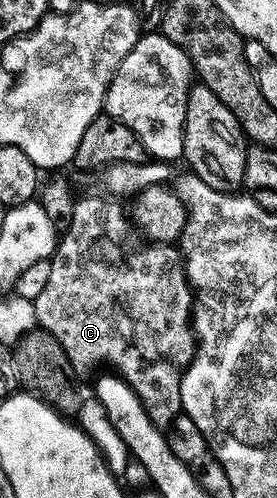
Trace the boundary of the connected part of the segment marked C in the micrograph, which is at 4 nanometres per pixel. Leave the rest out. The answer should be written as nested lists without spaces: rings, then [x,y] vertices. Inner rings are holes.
[[[110,195],[105,196],[79,196],[75,200],[74,210],[72,211],[72,223],[61,234],[54,255],[49,260],[52,271],[48,274],[48,283],[44,286],[44,291],[40,291],[38,298],[33,301],[36,319],[38,320],[38,325],[48,330],[58,340],[60,347],[64,347],[75,374],[82,375],[85,369],[90,369],[93,365],[111,365],[114,368],[111,370],[132,387],[132,391],[140,399],[142,406],[146,408],[148,419],[152,419],[152,423],[157,429],[166,431],[169,430],[170,424],[182,413],[182,400],[180,399],[182,373],[190,366],[190,360],[194,357],[196,338],[192,328],[192,290],[190,282],[186,279],[186,267],[182,264],[182,254],[173,244],[150,243],[145,246],[147,249],[138,249],[135,253],[130,254],[126,254],[122,250],[122,245],[118,242],[122,237],[122,233],[118,229],[124,228],[126,221],[128,225],[128,213],[127,210],[126,213],[122,210],[122,205],[118,202],[121,200],[115,199]]]

